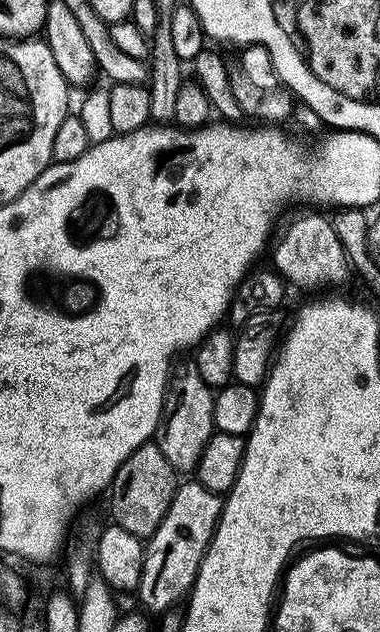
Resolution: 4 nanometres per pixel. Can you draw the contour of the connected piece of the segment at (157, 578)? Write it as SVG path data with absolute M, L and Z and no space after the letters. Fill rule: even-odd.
M196 479L175 488L172 503L156 529L145 542L142 571L136 590L136 596L143 610L148 609L155 615L169 611L181 602L194 586L202 565L203 555L214 537L222 514L223 498L212 491L208 491ZM182 598L182 600L180 600Z

